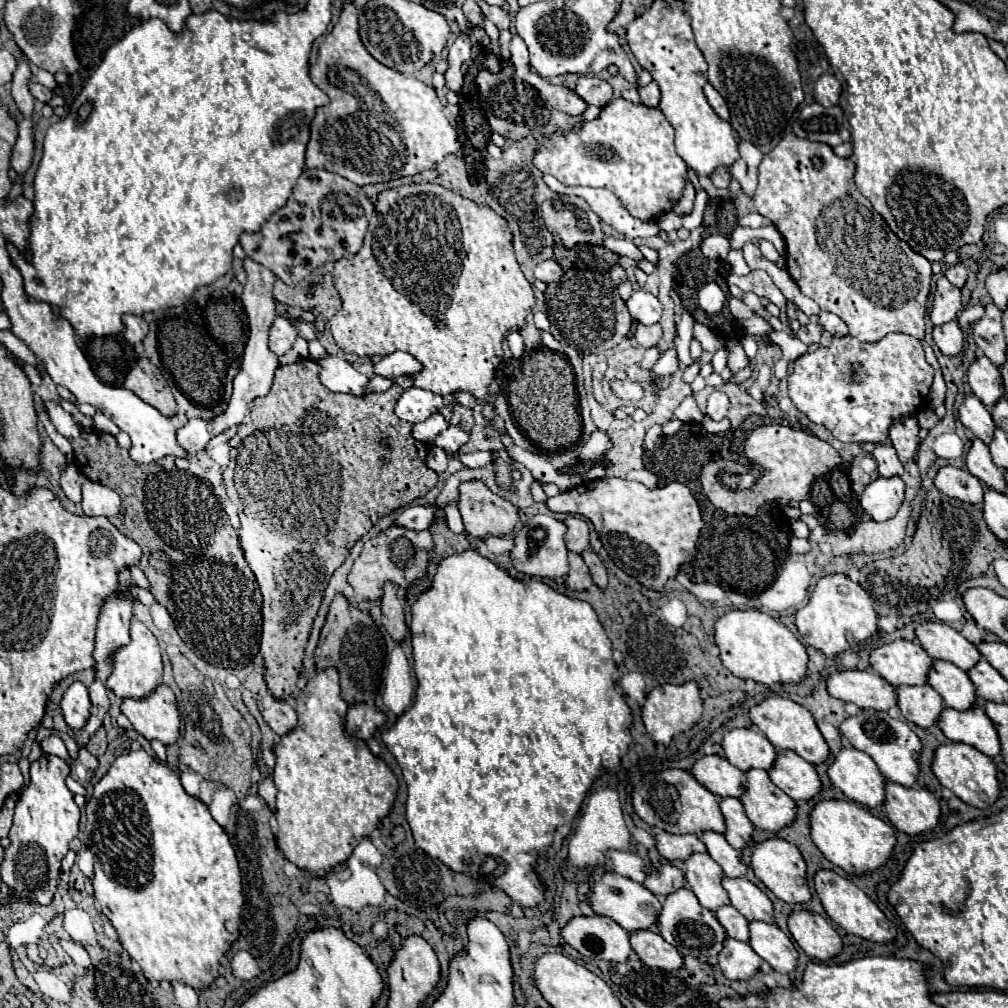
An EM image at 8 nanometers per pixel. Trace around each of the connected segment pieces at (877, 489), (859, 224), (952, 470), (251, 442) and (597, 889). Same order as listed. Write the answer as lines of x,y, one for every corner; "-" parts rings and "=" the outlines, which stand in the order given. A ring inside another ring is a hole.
878,477
860,495
862,509
874,521
886,521
896,515
904,501
904,481
900,477
=
786,135
760,163
758,189
754,203
760,215
768,217
786,241
786,265
790,277
800,291
814,299
822,311
836,313
848,325
848,331
858,341
874,343
886,333
902,331
916,339
924,337
926,297
930,293
930,261
916,253
904,239
900,239
872,207
872,203
854,185
856,165
852,159
838,157
826,143
812,143
-
850,195
850,205
828,209
834,201
=
944,465
938,469
934,477
934,485
952,499
972,503
972,505
982,503
984,485
982,481
978,481
978,477
970,475
966,469
=
300,359
292,365
280,367
276,369
274,375
274,383
272,389
266,397
260,397
254,401
252,407
252,423
246,427
238,427
238,433
230,439
230,463
224,471
224,487
226,487
226,495
230,501
234,501
238,505
238,517
240,517
240,545
244,549
246,561
250,565
250,569
256,575
256,581
260,585
264,603
262,603
262,617
264,617
264,625
262,625
262,641
260,641
260,651
264,655
264,665
266,665
266,683
268,689
274,697
278,699
286,699
294,689
296,689
296,681
300,675
300,667
302,667
302,657
304,657
304,649
306,649
306,641
310,635
310,627
312,621
318,613
324,589
326,589
326,581
332,577
334,569
338,569
344,559
348,557
350,549
354,547
354,543
366,535
370,531
370,527
374,525
374,521
380,519
380,507
386,507
386,515
390,515
392,511
408,505
410,501
418,499
420,495
426,495
428,489
432,489
438,481
438,475
428,469
424,465
426,453
428,453
428,445
418,441
418,457
416,457
416,441
412,437
412,425
398,419
394,413
394,405
398,401
398,383
394,383
390,389
382,393
372,393
368,397
356,397
356,395
340,395
340,393
332,393
328,391
320,379
318,379
318,371
320,367
310,361
310,359
=
604,871
592,885
590,895
586,897
590,907
596,915
604,915
614,919
620,927
626,931
638,931
638,929
650,929
656,923
656,915
660,913
660,901
652,891
648,891
642,883
636,883
628,877
622,877
612,871

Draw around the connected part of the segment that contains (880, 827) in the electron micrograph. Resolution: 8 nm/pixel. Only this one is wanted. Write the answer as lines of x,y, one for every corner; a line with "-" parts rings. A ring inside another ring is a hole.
822,799
814,805
810,811
810,835
822,855
848,875
862,875
884,865
896,843
894,829
888,823
874,817
862,805
840,799

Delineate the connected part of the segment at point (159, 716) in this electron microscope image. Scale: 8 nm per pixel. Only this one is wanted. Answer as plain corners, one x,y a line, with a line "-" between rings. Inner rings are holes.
158,685
150,695
142,699
126,697
122,701
122,713
148,741
158,739
164,745
170,745
180,735
176,697
168,685

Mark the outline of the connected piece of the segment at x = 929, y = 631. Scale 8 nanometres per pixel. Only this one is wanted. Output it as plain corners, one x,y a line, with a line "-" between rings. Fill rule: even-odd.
922,623
916,627
916,639
932,659
944,659
956,663
956,667
968,671
980,661
978,649
966,641
956,629
946,623

